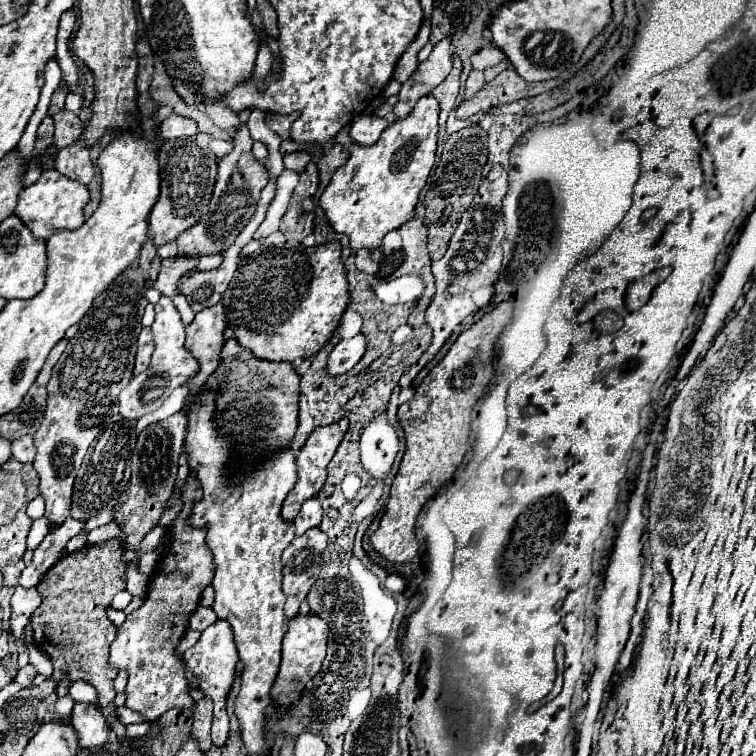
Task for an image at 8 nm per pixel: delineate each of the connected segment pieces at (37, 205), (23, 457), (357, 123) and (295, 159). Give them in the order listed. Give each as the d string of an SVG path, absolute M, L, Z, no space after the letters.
M56 170L42 172L40 180L32 186L24 188L18 196L18 204L14 208L14 214L30 228L30 232L36 238L46 240L56 228L76 230L84 222L84 206L88 204L88 188L76 180L68 180L66 176L60 176Z
M24 436L24 438L18 438L12 442L12 456L16 460L20 460L22 464L32 464L34 454L36 454L36 448L32 442L32 436Z
M360 114L350 124L350 138L356 144L372 146L374 142L378 142L378 138L386 126L388 126L386 118L378 118L376 114Z
M292 152L292 154L284 156L284 166L288 170L300 172L308 162L310 162L310 154L306 154L306 152Z

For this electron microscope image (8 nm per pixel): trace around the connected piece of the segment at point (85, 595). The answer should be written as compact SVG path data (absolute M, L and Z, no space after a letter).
M108 540L102 544L86 544L82 550L60 558L38 584L42 604L32 614L34 644L50 656L54 664L52 680L58 682L62 672L66 672L70 680L80 678L92 684L98 690L102 714L114 734L118 734L118 740L124 738L124 724L116 720L116 708L112 704L116 696L112 682L118 672L108 664L108 652L116 636L116 626L108 620L106 608L114 594L126 588L124 572L128 562L122 560L122 552L124 546L118 540Z

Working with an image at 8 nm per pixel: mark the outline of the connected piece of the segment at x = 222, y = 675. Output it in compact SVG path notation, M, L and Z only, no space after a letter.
M216 620L212 626L208 626L200 640L188 648L184 654L184 664L200 678L200 690L214 700L214 722L212 722L212 742L216 746L224 744L224 738L228 736L228 714L226 714L226 706L224 706L224 700L226 700L226 694L228 694L228 688L232 686L232 680L234 680L234 674L236 674L236 664L238 664L238 652L236 652L236 646L234 646L234 632L230 628L230 624L226 620Z

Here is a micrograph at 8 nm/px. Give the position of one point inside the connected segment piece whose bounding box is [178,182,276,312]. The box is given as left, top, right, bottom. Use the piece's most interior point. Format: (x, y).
(202, 289)

